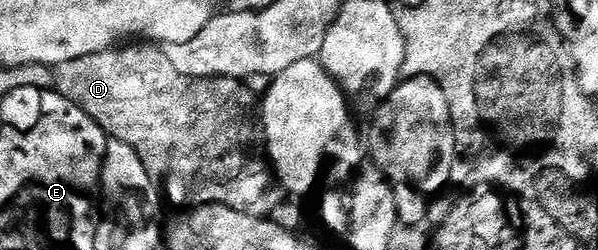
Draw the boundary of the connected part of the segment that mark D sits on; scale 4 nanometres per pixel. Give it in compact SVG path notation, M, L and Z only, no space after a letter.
M121 45L112 51L91 53L87 57L79 57L75 61L61 63L59 66L52 68L51 75L53 75L52 90L59 92L63 97L67 97L67 101L79 105L79 109L83 109L83 113L87 113L105 130L109 139L123 141L123 145L131 145L131 149L135 149L135 153L139 153L139 161L143 161L143 169L147 169L147 177L151 177L151 181L157 184L168 202L170 199L175 206L181 207L177 209L223 205L260 219L271 217L273 222L278 223L280 227L286 227L291 232L298 230L297 226L301 223L301 211L297 207L288 207L287 204L281 203L283 192L275 182L275 176L266 156L262 154L258 147L258 144L262 142L263 135L259 130L258 116L255 114L255 96L245 87L242 80L228 79L227 77L215 77L214 79L183 77L183 73L179 73L179 69L175 69L175 65L171 65L171 61L167 61L164 50L157 45Z

